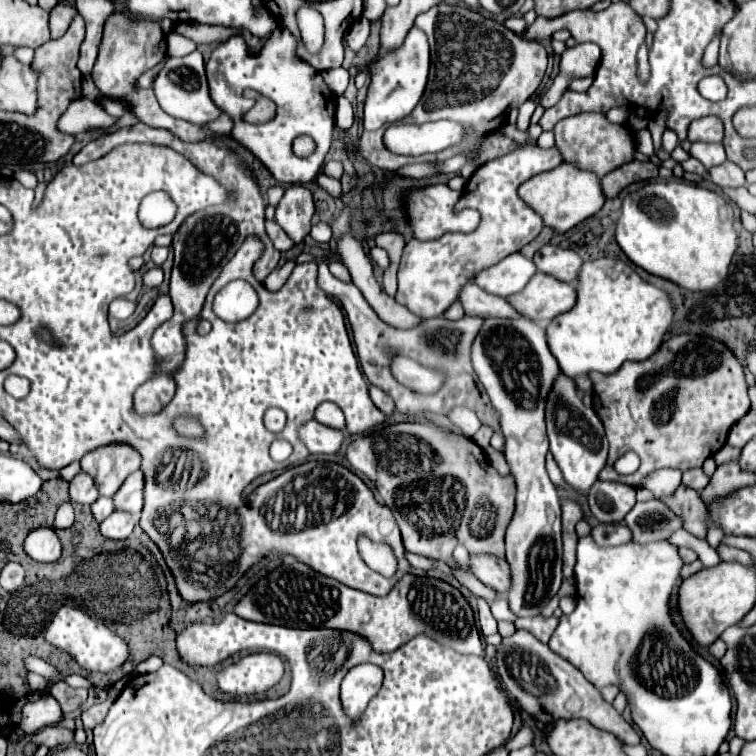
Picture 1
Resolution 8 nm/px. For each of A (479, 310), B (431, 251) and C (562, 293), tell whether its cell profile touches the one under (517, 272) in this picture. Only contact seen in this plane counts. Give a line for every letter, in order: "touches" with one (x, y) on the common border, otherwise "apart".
A: touches (487, 291)
B: touches (495, 263)
C: touches (524, 287)

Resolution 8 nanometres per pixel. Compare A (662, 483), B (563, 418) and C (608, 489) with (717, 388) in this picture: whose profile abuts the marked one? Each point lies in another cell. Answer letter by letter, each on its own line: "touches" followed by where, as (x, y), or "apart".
A: touches (657, 470)
B: touches (605, 437)
C: touches (618, 481)

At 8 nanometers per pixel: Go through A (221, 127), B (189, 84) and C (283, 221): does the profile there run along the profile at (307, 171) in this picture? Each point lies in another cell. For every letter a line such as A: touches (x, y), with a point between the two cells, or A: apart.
A: touches (232, 120)
B: touches (208, 88)
C: touches (294, 184)

